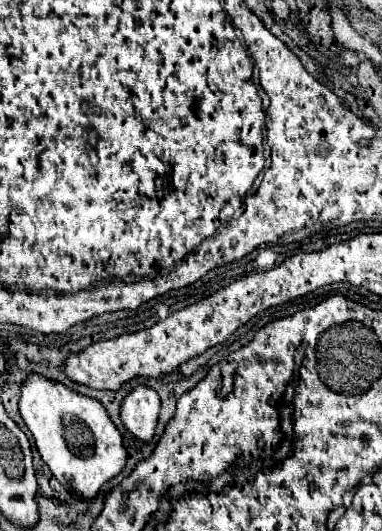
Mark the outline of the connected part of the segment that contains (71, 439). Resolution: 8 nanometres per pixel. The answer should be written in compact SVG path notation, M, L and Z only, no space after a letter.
M30 374L20 386L18 406L42 460L56 480L76 496L94 498L102 484L124 468L128 454L122 436L98 400L82 396L42 374Z

